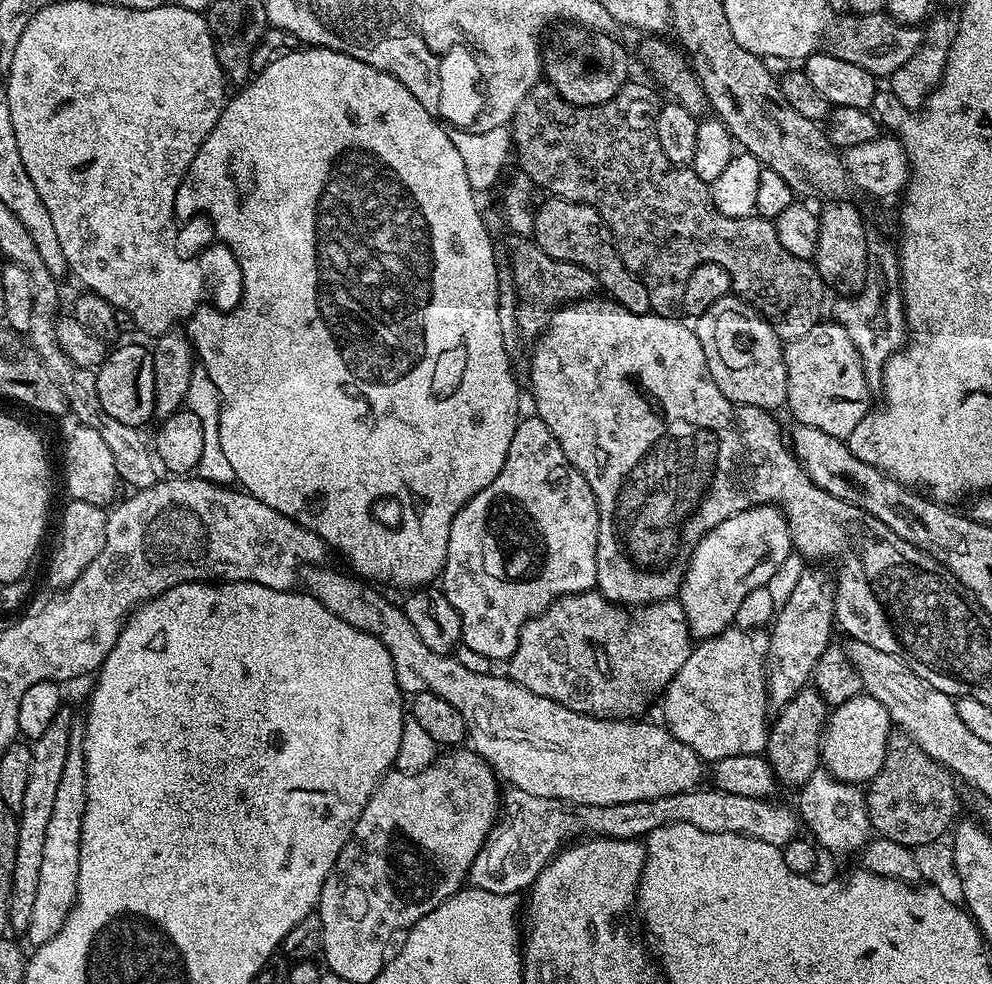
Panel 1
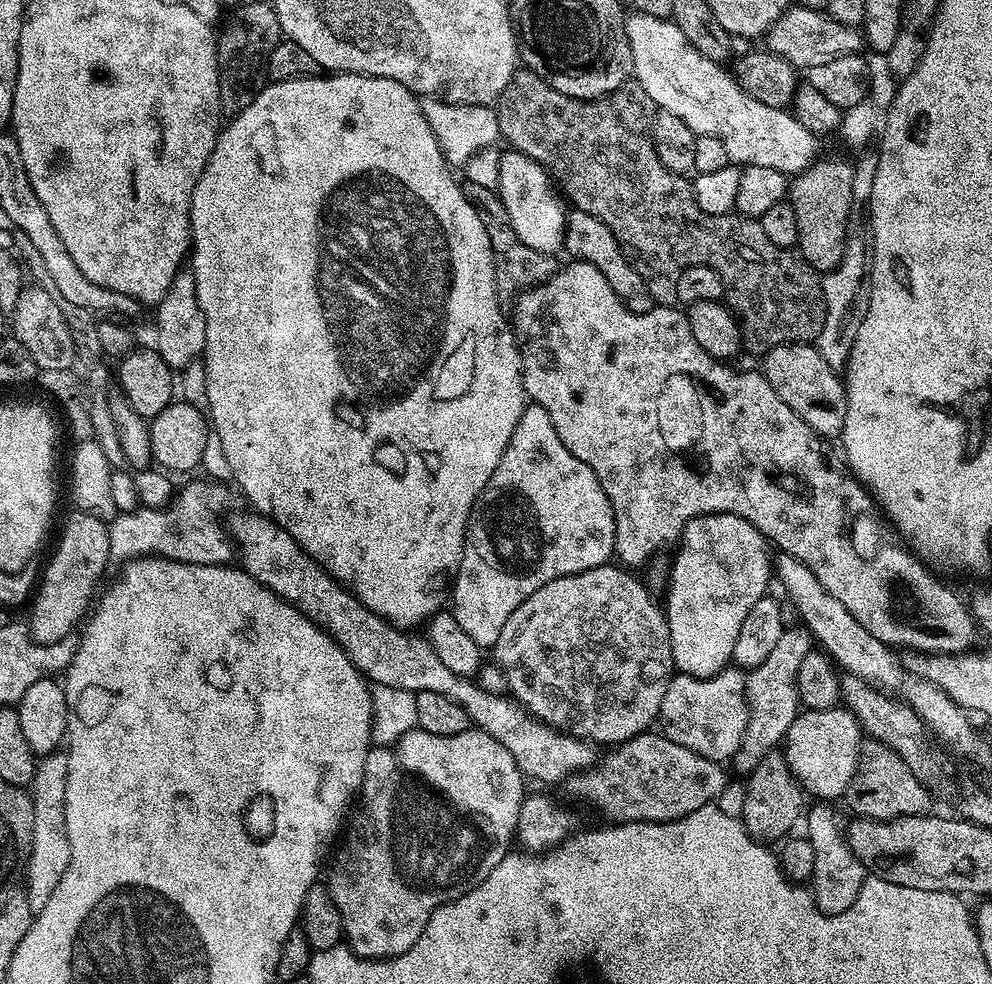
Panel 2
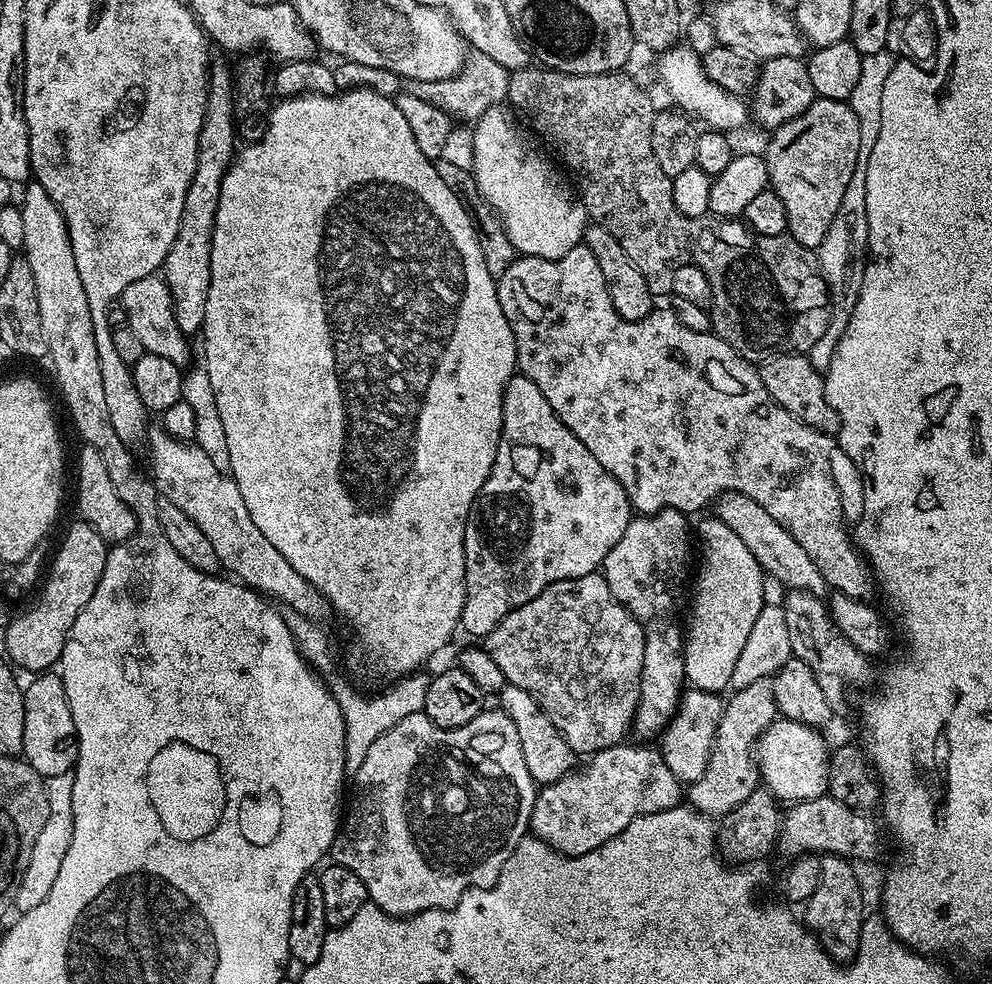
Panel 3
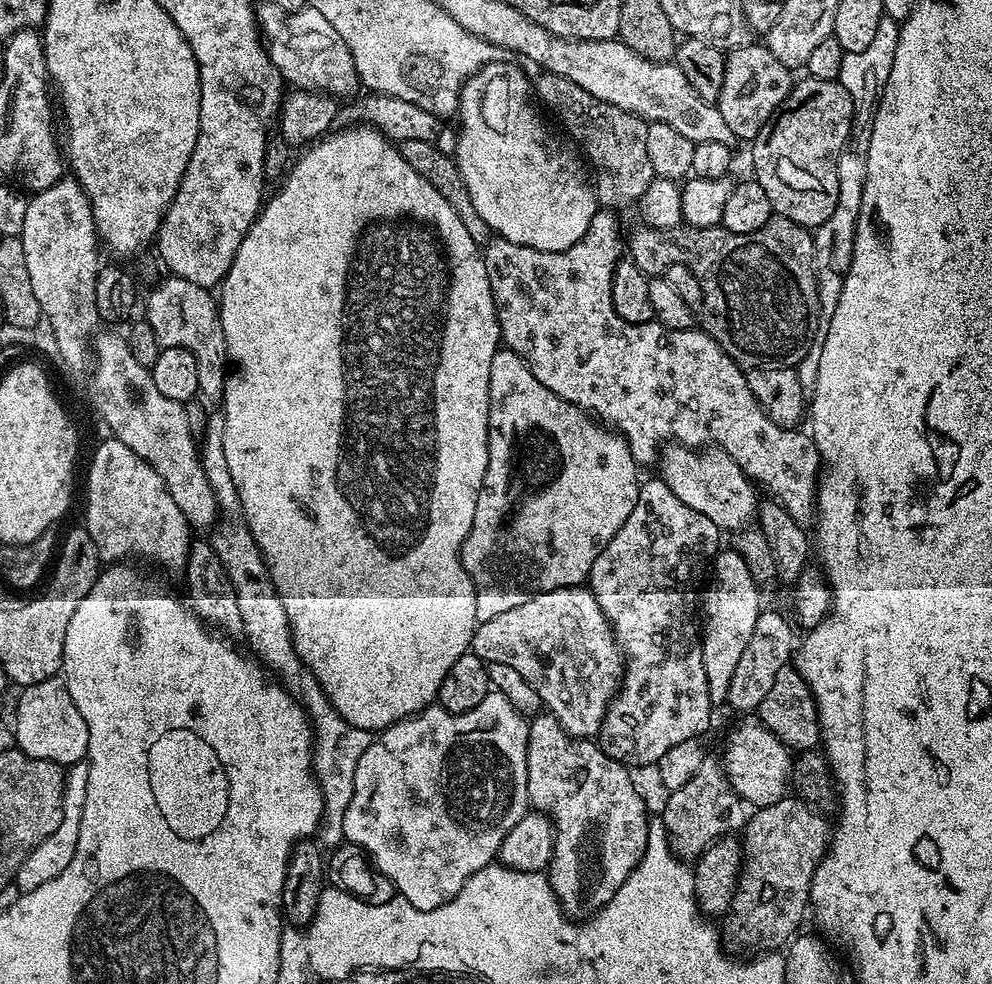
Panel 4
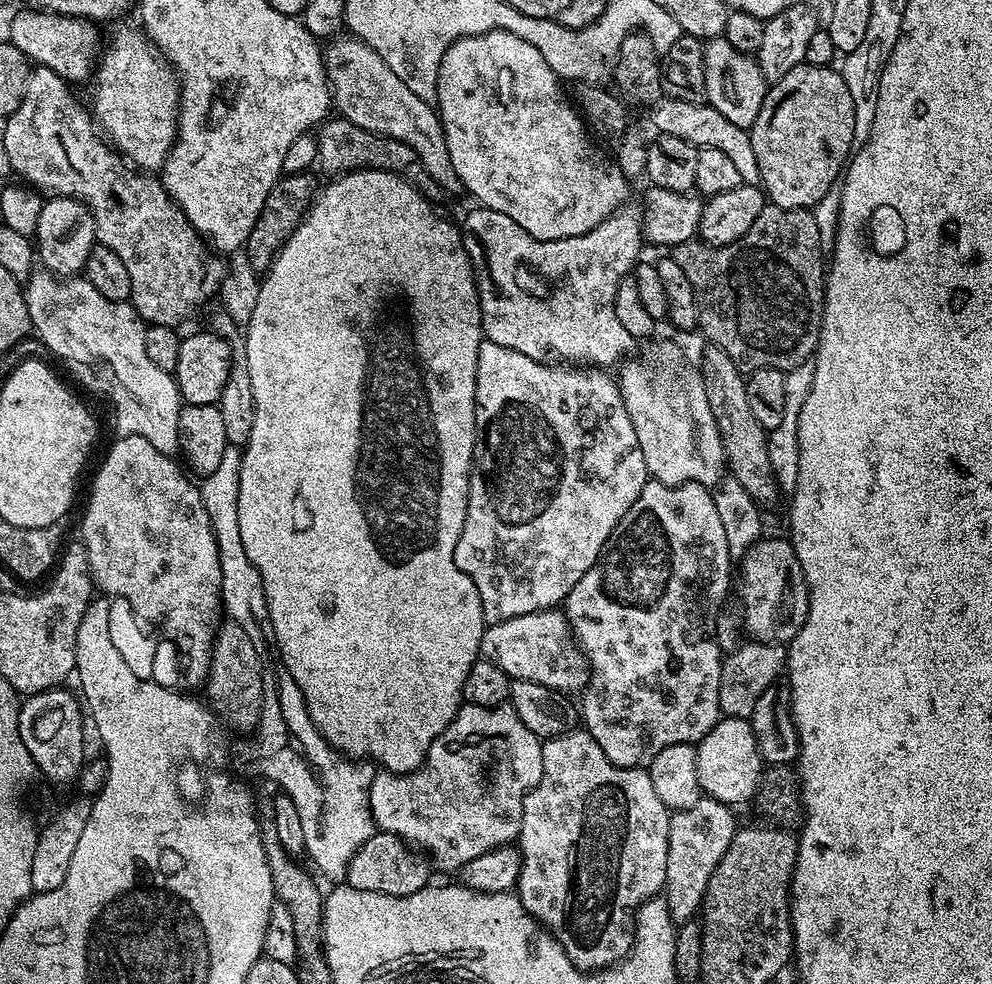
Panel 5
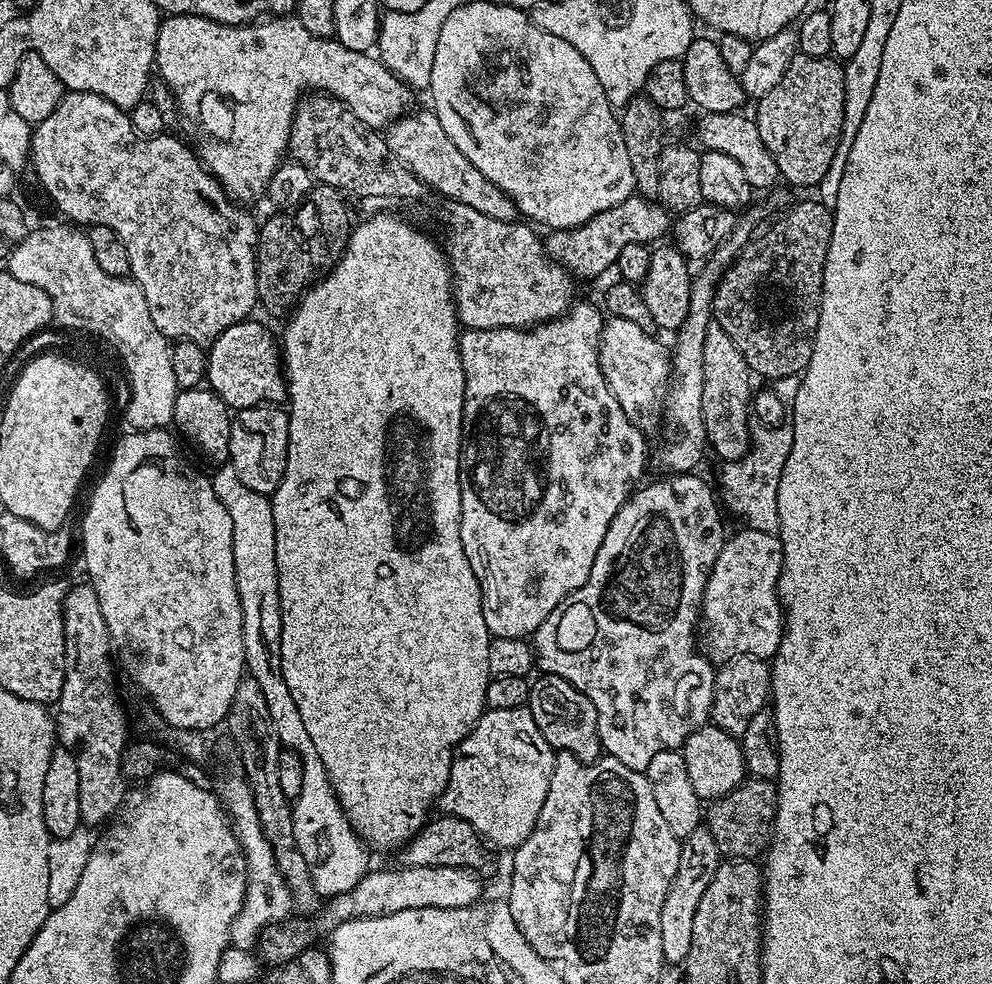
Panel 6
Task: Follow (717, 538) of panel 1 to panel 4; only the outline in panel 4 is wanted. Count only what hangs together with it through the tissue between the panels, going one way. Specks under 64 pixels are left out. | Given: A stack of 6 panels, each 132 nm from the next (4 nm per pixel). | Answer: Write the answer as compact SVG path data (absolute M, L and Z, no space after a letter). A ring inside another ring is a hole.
M721 550L716 553L714 567L710 572L712 585L702 596L702 662L706 666L706 687L710 690L713 705L720 706L727 701L730 677L742 658L750 637L754 634L754 622L762 611L761 589L751 577L746 562L735 550Z

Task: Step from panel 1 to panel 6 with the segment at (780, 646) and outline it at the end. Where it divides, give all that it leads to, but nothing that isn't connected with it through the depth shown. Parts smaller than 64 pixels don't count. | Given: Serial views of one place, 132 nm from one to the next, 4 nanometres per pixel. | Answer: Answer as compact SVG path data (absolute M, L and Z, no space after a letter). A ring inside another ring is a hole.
M707 827L694 830L680 846L678 858L678 874L674 874L674 882L670 882L670 890L666 894L666 902L662 902L662 954L665 965L683 965L690 954L690 941L694 931L694 913L698 910L698 902L702 894L706 894L706 886L710 886L714 878L714 870L718 870L721 854L714 838Z

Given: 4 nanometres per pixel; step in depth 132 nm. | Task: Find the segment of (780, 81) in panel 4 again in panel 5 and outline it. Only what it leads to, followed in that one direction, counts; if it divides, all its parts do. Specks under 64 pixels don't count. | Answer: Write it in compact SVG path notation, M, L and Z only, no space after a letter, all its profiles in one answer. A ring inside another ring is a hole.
M723 35L715 36L704 41L702 66L706 70L706 103L718 110L718 114L723 114L729 122L734 122L734 126L751 130L770 87L770 82L762 74L755 55L734 50L734 46L730 46L730 42L726 42Z

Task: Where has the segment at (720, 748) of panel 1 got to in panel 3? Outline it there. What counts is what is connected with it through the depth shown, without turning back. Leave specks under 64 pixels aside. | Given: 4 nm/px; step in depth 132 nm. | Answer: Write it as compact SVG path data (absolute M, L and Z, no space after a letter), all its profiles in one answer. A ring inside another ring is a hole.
M697 688L685 691L680 705L676 707L676 715L659 737L658 747L666 766L670 766L670 774L685 785L702 778L702 770L706 770L706 762L714 746L714 734L718 734L718 722L722 722L725 701L720 699L715 692L703 692Z

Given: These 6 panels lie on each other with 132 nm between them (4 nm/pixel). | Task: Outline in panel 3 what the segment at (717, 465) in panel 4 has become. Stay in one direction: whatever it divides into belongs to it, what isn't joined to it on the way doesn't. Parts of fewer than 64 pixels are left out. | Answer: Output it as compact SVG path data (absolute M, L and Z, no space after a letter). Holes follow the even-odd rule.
M726 492L715 501L715 508L715 519L726 522L726 526L730 526L730 530L734 530L734 534L738 534L738 538L742 538L742 542L750 549L750 554L754 554L754 558L758 558L760 568L765 574L778 579L785 589L809 592L817 598L825 595L824 579L818 566L814 566L810 554L806 554L806 550L802 550L802 546L798 546L798 542L795 540L794 534L790 534L790 530L786 530L777 520L770 518L770 514L766 514L766 510L762 506L758 506L752 498L746 498L737 492Z

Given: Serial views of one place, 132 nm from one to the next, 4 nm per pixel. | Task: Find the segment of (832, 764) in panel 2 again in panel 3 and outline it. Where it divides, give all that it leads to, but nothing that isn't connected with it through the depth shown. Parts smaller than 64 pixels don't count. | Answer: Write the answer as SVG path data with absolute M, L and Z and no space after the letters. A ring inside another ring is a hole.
M778 718L773 724L766 726L759 742L754 746L754 755L763 787L771 792L777 801L809 800L828 792L830 744L820 735L817 729L783 718Z

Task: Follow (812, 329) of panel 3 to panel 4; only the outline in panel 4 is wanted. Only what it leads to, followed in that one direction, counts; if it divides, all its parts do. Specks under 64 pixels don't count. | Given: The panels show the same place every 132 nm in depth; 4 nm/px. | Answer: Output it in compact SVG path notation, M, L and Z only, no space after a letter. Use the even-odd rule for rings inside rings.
M549 72L535 77L534 92L539 103L544 103L560 119L561 126L569 132L567 135L590 161L597 205L604 210L621 210L620 208L628 208L631 204L633 207L654 178L650 153L646 151L648 124L626 110L618 110L618 106L610 106L594 98L594 94L586 94L586 90L582 90L582 86L574 86L570 78ZM772 215L766 222L766 226L762 226L757 232L750 234L734 234L730 230L726 230L722 226L715 228L690 228L681 226L679 228L654 228L651 226L643 226L644 228L636 228L626 240L626 252L630 259L638 266L638 270L642 270L650 278L656 278L661 275L662 270L666 270L671 264L678 266L686 266L686 270L690 270L694 274L694 278L698 278L698 282L702 286L702 302L704 303L702 315L704 315L703 331L714 338L714 342L718 342L718 346L722 346L722 350L737 364L744 366L749 363L748 352L752 356L765 356L765 361L775 362L780 366L795 366L802 362L806 352L810 349L811 339L821 331L822 321L820 319L820 292L816 288L816 251L814 250L814 242L812 241L813 233L809 229L798 226L794 222L790 222L790 218L782 218L778 215Z

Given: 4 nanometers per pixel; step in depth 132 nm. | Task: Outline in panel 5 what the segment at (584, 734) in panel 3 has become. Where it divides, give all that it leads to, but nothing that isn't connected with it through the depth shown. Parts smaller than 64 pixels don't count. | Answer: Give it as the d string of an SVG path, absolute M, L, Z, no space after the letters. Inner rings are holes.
M560 610L518 614L518 618L487 625L482 634L480 656L494 662L512 680L538 682L555 692L580 694L588 686L589 662Z

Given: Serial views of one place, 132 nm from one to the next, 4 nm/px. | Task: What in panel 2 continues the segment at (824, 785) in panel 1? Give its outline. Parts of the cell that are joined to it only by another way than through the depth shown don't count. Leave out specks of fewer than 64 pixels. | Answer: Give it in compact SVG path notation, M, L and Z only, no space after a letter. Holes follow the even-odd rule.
M816 802L813 805L813 808L811 805L806 812L806 839L814 846L814 870L810 891L823 912L827 912L829 916L836 916L854 906L858 894L864 889L866 869L864 863L854 854L854 850L850 850L845 821L840 821L839 814L832 809L835 807L828 802Z

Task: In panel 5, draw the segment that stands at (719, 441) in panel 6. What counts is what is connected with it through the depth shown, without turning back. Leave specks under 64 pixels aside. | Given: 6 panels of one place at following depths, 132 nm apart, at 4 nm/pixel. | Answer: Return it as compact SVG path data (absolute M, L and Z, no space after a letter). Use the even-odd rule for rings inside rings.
M715 346L705 349L702 375L706 398L710 402L714 422L718 422L718 434L722 438L727 471L758 505L772 504L782 496L782 489L772 471L768 449L769 433L762 426L758 426L758 418L754 418L754 413L750 411L750 401L746 398L744 385L745 373L739 364L732 361L730 354L726 354L722 349Z

